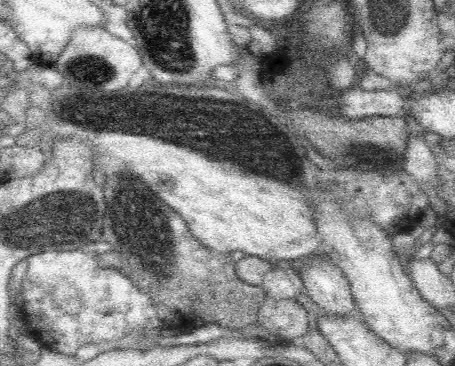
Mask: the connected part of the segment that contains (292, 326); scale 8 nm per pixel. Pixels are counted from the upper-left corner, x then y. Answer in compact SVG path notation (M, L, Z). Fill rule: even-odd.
M264 298L258 322L260 328L272 334L272 338L284 338L288 342L302 342L302 336L308 332L308 310L294 300L274 300Z

